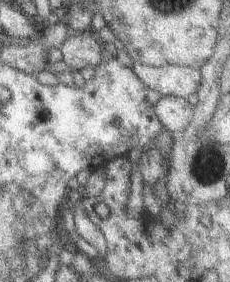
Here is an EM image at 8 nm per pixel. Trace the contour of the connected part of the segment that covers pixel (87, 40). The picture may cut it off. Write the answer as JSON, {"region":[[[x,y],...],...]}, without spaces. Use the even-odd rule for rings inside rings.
{"region":[[[93,29],[74,33],[59,48],[65,62],[73,71],[102,63],[104,42]]]}

